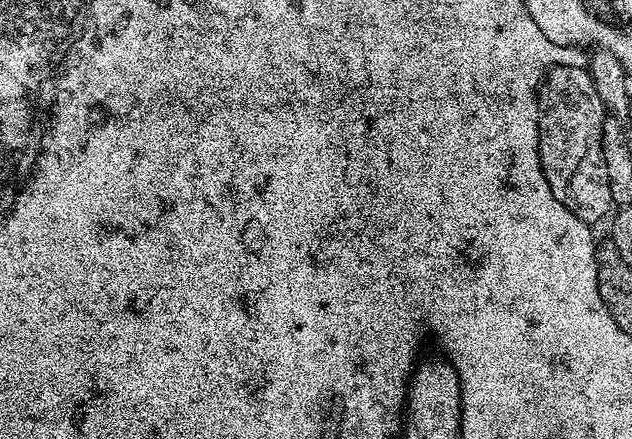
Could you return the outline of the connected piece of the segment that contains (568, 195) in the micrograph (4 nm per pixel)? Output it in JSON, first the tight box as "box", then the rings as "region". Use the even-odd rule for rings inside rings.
{"box":[539,63,613,225],"region":[[[562,63],[552,67],[539,84],[541,169],[545,173],[545,181],[549,181],[549,189],[553,189],[553,197],[557,197],[557,201],[561,201],[561,205],[565,205],[565,209],[569,209],[569,213],[573,213],[583,223],[595,225],[598,219],[606,220],[613,211],[609,193],[609,173],[605,173],[605,153],[601,143],[603,120],[608,118],[609,112],[597,93],[597,85],[593,85],[590,70],[586,66],[570,67],[569,64]]]}

